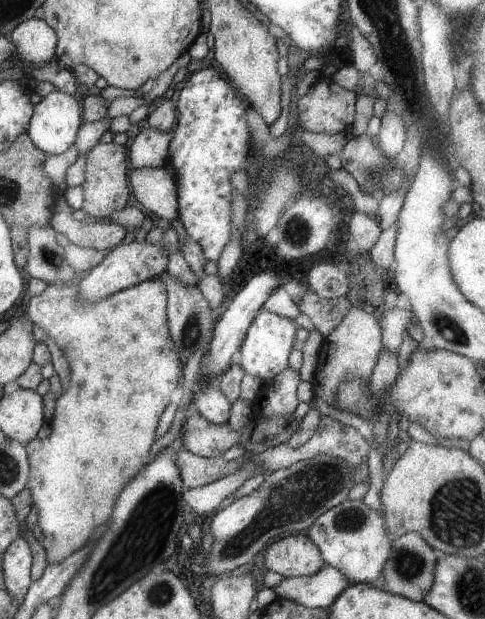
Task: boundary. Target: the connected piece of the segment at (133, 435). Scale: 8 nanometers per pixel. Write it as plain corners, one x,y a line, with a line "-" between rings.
156,277
141,281
136,285
128,286
116,293
112,293
112,295
108,295
102,301
96,301
96,303
78,301
76,291
75,282
47,285
40,295
28,299
28,305
26,305
26,311
24,313
36,327
40,327
58,345
58,349
64,353
64,357
68,361
68,369
70,369
68,387
55,400
53,416
49,422
52,428
51,433
44,439
34,438
32,441
28,441
26,445
23,445
26,449
26,457
28,459
28,479
26,479
25,488
30,491
31,505
34,505
36,511
38,511
37,523
44,537
41,542
45,551
45,561
48,565
60,563
62,559
72,555
74,551
78,551
82,545
86,545
84,542
88,541
90,535
100,530
108,521
108,517
112,513
112,507
114,507
114,501
118,499
118,493
122,491
122,487
136,473
140,473
144,469
144,465
150,461
149,449
156,439
154,431
156,430
158,417
164,411
164,407
168,405
168,395
178,385
178,378
180,378
183,368
178,355
176,355
176,351
173,350
174,343
172,343
170,335
168,335
168,323
166,323
167,295
164,282
160,278

